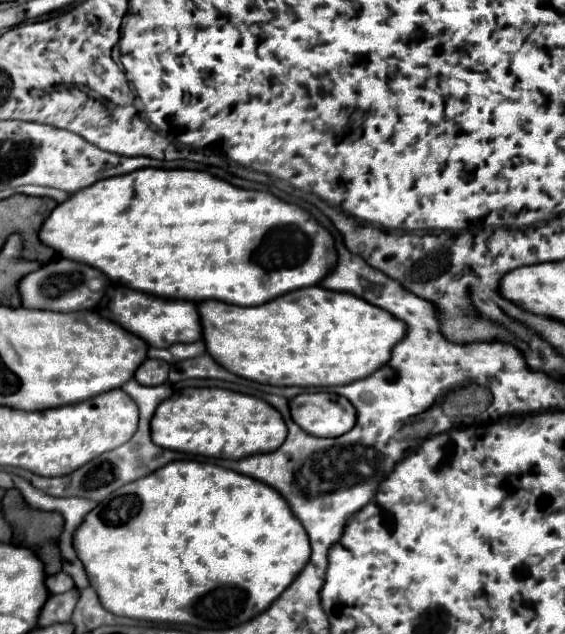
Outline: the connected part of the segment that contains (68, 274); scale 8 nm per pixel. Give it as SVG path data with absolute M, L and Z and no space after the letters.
M59 259L43 265L39 271L25 275L19 283L23 307L31 309L49 309L49 311L81 311L81 309L95 309L103 291L107 289L109 279L99 269L77 263L71 259Z

